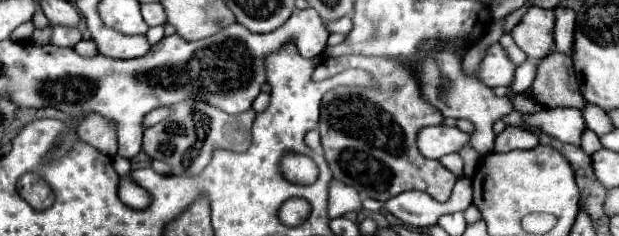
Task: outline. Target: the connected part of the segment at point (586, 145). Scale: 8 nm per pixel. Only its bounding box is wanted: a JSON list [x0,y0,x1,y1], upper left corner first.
[581,128,602,155]

